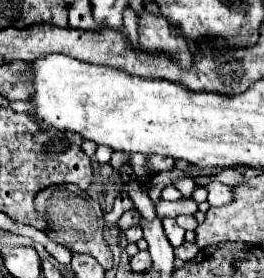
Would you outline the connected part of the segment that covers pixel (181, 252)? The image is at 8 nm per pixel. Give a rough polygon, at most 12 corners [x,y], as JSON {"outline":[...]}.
{"outline":[[184,243],[174,249],[174,255],[182,261],[190,261],[198,247]]}

